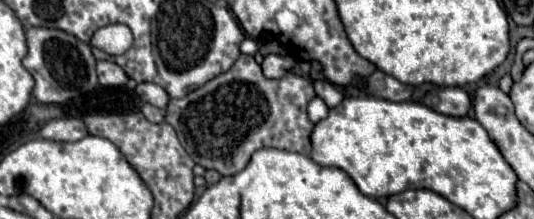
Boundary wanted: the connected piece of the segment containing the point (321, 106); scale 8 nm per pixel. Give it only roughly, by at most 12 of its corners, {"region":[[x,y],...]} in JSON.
{"region":[[321,98],[309,102],[309,118],[317,124],[329,108]]}

